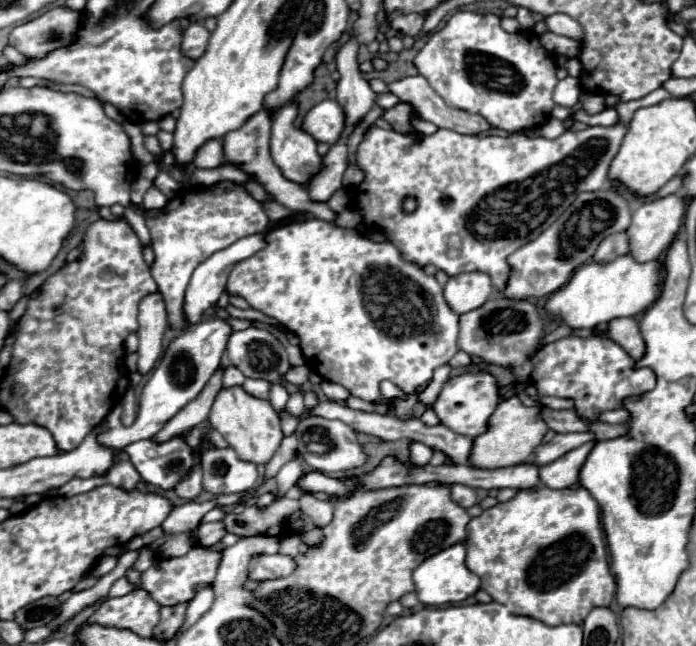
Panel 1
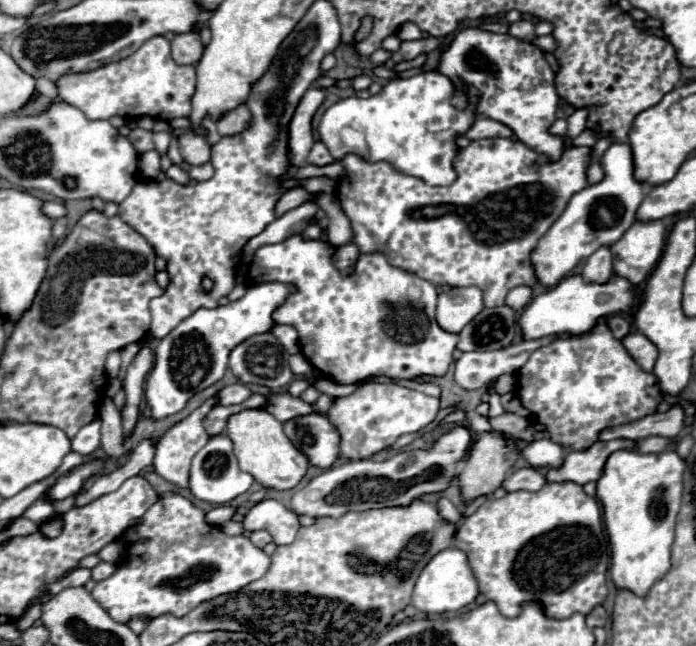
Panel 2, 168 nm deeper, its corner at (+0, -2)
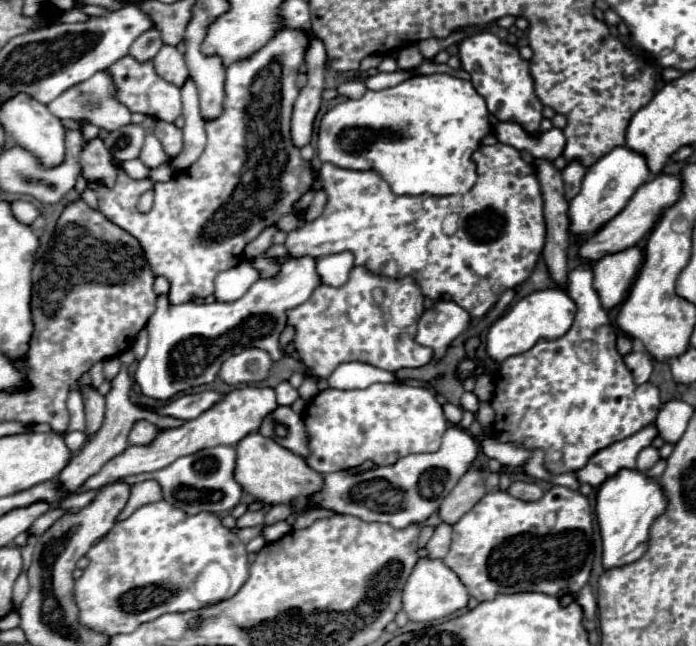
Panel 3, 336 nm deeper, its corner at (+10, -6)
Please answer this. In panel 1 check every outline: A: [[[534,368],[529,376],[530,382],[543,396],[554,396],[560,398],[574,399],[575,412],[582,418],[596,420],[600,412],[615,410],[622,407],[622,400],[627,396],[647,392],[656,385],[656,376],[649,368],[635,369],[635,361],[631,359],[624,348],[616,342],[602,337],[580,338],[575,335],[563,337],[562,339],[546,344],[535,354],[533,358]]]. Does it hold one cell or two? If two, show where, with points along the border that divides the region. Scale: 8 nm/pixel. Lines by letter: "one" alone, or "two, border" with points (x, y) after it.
A: one

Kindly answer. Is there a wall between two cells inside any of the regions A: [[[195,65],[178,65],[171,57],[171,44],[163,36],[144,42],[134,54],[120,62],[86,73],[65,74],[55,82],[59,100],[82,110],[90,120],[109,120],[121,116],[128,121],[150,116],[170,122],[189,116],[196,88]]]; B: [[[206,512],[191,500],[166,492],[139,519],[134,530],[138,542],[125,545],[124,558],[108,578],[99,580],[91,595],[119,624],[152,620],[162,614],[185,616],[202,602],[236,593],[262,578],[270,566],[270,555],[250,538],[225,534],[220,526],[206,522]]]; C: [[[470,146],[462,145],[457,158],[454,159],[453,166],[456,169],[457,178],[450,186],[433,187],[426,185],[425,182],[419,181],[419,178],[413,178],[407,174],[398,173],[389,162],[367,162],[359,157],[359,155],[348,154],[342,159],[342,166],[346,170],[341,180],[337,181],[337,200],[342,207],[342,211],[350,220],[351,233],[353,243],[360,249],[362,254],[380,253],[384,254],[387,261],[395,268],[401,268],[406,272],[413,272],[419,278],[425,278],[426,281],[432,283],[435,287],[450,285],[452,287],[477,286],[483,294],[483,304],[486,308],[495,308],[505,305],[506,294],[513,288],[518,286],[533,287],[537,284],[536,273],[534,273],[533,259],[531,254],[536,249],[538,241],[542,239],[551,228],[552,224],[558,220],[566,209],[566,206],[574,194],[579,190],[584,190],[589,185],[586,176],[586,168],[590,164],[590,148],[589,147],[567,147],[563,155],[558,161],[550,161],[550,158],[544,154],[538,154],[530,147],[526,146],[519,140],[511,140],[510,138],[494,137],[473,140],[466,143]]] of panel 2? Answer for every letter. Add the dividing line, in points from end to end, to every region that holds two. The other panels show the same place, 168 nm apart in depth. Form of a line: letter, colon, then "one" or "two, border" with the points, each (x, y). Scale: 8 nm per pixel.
A: one
B: one
C: one

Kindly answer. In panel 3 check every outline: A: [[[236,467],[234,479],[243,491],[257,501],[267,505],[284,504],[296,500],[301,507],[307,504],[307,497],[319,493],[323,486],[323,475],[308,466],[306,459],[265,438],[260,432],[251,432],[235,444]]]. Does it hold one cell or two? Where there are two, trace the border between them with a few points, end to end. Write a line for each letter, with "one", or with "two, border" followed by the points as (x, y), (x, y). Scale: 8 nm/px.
A: one

